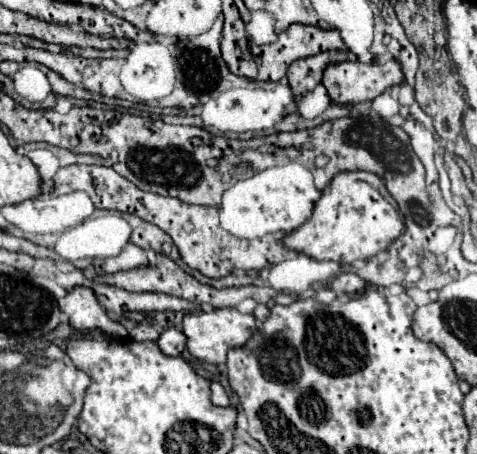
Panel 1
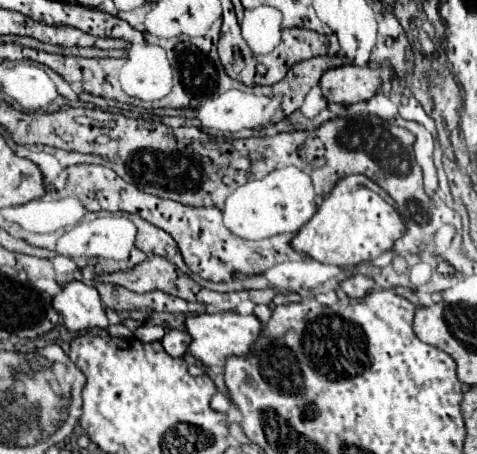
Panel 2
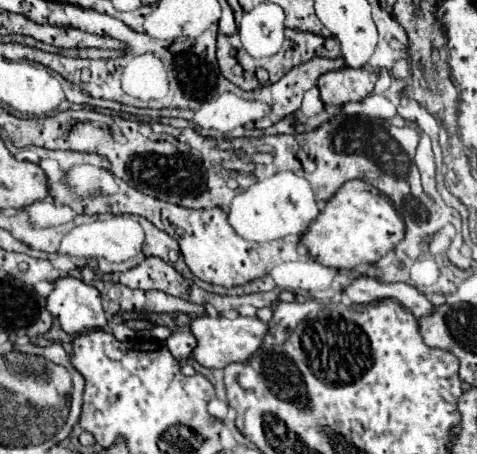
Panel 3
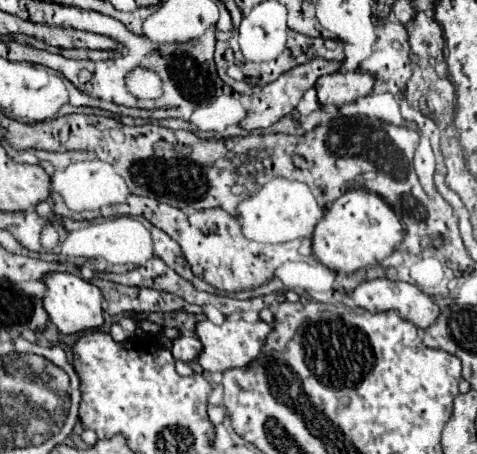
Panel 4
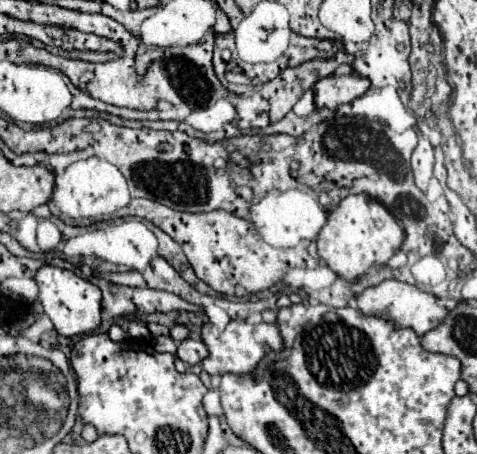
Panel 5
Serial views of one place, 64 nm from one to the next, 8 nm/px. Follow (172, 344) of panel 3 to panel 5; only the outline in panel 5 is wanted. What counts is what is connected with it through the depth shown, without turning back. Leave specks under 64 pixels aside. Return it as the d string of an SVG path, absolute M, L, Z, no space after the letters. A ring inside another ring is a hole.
M186 338L178 344L178 350L176 350L176 356L186 362L186 364L200 364L200 360L204 360L204 356L208 354L206 346L202 340L192 340L192 338Z

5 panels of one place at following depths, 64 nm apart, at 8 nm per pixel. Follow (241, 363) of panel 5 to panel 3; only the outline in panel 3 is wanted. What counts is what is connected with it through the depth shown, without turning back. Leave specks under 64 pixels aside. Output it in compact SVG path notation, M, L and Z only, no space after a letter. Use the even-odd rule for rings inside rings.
M198 316L190 324L190 332L198 340L196 348L192 350L192 356L198 360L198 364L202 364L206 368L224 368L230 362L248 360L258 350L258 346L262 344L262 338L266 334L266 324L262 320L258 320L256 316L254 318L244 318L244 316L236 316L236 318Z

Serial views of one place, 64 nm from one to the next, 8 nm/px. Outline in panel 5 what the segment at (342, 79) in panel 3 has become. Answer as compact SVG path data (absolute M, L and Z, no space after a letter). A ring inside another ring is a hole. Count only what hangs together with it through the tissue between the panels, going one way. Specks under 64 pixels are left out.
M326 76L314 86L314 102L316 108L338 108L340 104L360 98L368 88L370 80L366 76Z

